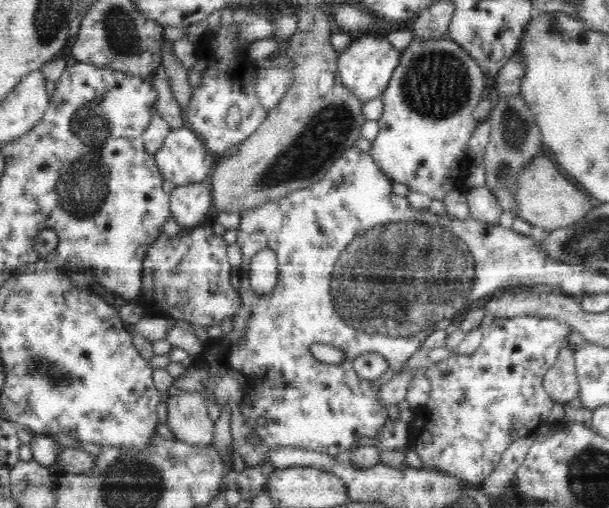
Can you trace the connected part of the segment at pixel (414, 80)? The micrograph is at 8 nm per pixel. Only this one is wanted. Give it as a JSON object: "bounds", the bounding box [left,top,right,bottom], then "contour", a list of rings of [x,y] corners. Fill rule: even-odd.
{"bounds":[369,37,486,200],"contour":[[[447,37],[440,38],[440,40],[413,39],[408,48],[402,51],[401,54],[400,64],[394,74],[392,74],[388,88],[386,88],[384,94],[381,96],[384,104],[384,112],[382,112],[382,116],[377,120],[379,132],[374,141],[371,142],[369,153],[376,162],[376,165],[381,169],[381,172],[384,172],[384,175],[388,176],[392,182],[406,184],[410,191],[426,194],[431,200],[443,200],[450,191],[455,190],[454,186],[456,186],[456,182],[459,179],[460,166],[466,160],[468,143],[474,129],[477,127],[474,114],[480,98],[482,98],[482,92],[486,88],[486,78],[480,66],[469,56],[469,53],[465,52],[456,42]]]}

